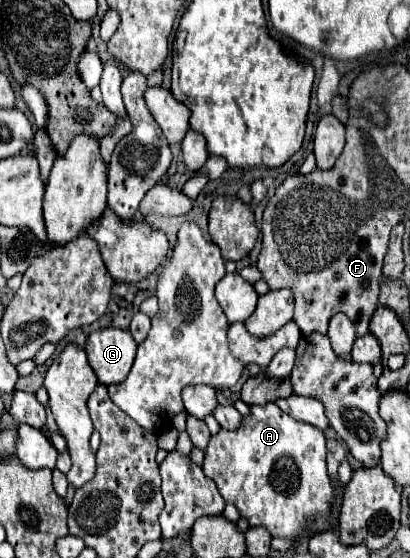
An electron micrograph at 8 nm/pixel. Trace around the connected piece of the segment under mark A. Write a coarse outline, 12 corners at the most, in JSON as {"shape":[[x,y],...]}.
{"shape":[[275,402],[221,430],[203,470],[251,526],[329,510],[325,434]]}

